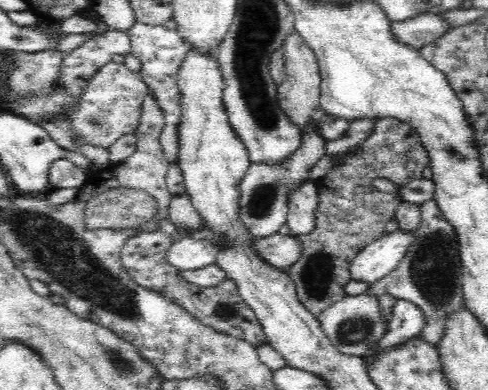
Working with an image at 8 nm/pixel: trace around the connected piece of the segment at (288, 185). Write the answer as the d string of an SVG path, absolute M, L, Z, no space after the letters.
M313 120L299 135L297 150L277 162L266 164L265 162L251 162L247 167L245 176L240 184L241 189L241 215L247 227L258 237L268 237L279 232L285 226L289 213L289 198L293 192L303 188L305 182L311 181L313 168L330 154L328 145L330 141L325 137L324 128L320 120Z

